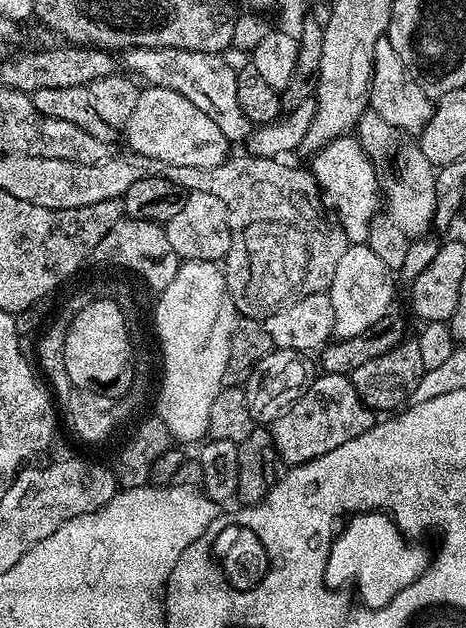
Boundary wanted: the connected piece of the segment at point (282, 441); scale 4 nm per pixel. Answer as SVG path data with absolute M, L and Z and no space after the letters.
M323 372L315 376L314 382L290 409L286 409L269 426L279 462L283 466L303 465L320 455L336 451L348 439L356 439L372 424L371 410L367 409L356 387L347 374Z

